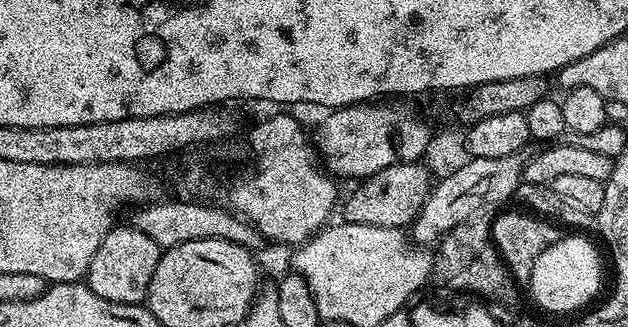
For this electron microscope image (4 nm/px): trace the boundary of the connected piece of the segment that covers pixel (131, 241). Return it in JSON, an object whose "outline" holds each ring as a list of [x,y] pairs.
{"outline":[[[112,226],[111,231],[105,233],[105,241],[101,241],[97,253],[93,253],[93,261],[89,261],[85,282],[97,297],[105,297],[105,301],[143,303],[149,293],[149,281],[153,281],[153,269],[157,269],[161,249],[157,241],[145,237],[141,229],[119,226]]]}

